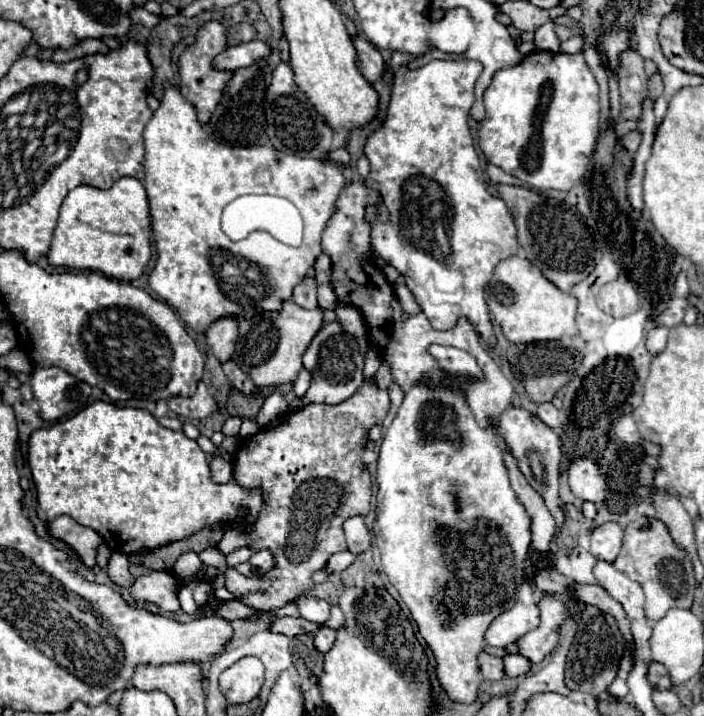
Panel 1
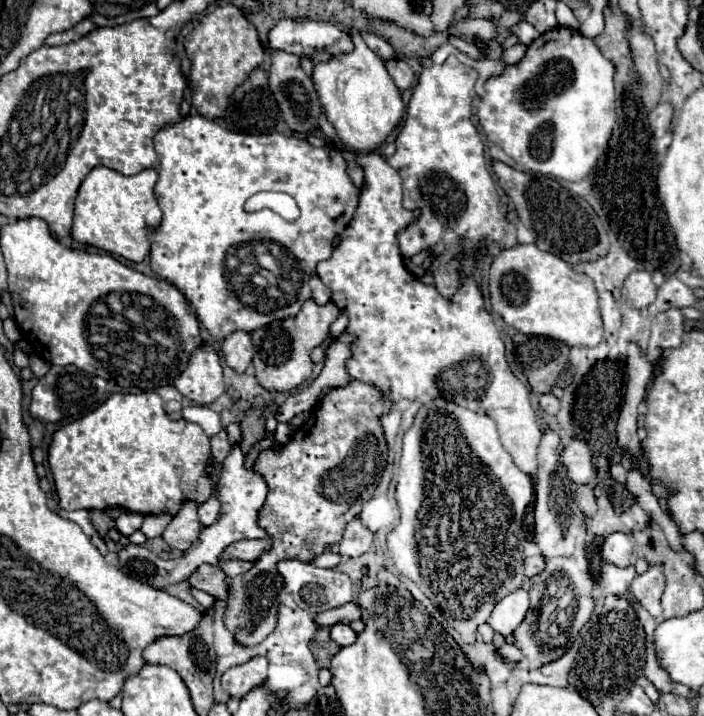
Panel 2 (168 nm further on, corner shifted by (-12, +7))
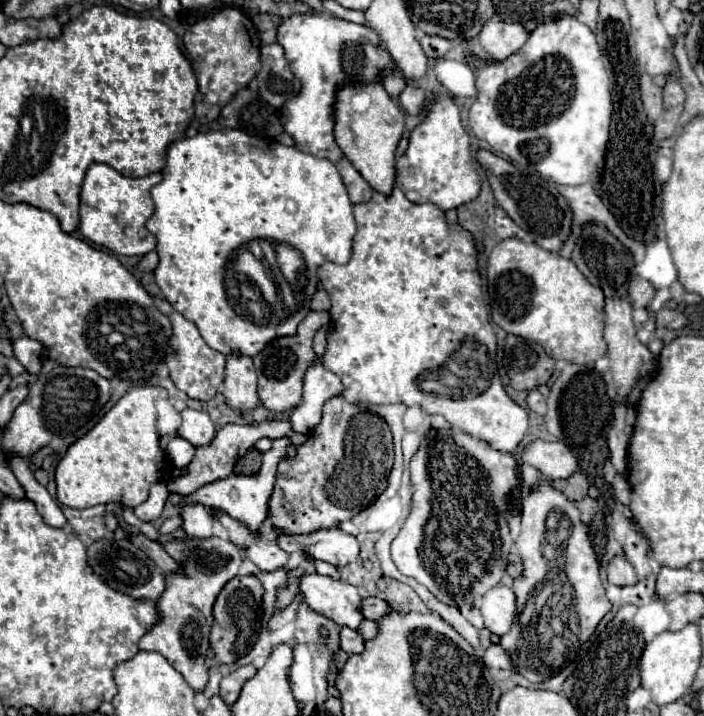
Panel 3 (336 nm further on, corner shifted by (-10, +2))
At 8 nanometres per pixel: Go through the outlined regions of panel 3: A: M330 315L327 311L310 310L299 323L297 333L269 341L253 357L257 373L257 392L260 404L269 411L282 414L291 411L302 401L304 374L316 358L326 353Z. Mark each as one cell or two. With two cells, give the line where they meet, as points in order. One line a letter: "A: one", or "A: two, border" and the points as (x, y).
A: two, border (325, 325), (315, 333), (312, 339), (312, 349), (317, 357)

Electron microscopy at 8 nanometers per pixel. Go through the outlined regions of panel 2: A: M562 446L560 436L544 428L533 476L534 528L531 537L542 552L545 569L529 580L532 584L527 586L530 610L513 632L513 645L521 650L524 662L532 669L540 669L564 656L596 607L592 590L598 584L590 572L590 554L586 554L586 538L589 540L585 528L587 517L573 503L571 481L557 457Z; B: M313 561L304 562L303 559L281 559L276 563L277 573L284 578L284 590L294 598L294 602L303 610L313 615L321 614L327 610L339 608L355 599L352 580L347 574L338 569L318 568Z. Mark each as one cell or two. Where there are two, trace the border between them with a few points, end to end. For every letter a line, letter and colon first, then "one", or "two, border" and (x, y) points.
A: one
B: one

